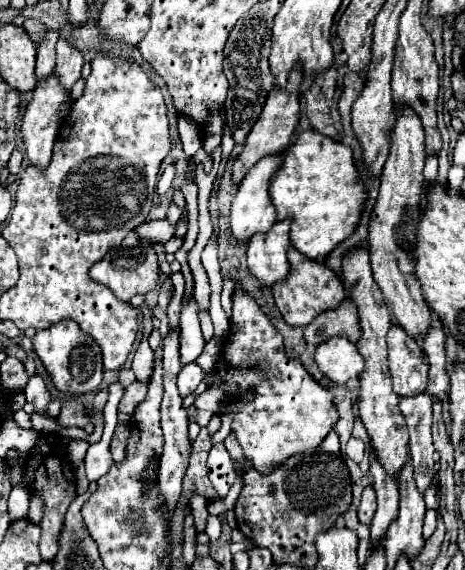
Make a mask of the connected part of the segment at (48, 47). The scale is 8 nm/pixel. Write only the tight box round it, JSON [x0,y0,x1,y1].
[35,32,59,82]

